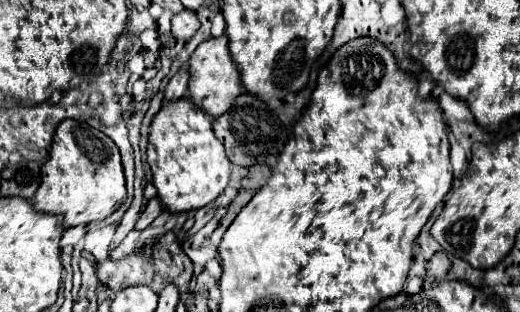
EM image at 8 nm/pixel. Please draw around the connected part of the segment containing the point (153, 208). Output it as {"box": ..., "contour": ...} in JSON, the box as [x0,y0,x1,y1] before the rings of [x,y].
{"box":[135,199,163,229],"contour":[[[151,199],[145,203],[145,209],[139,215],[139,221],[135,223],[135,229],[145,229],[159,213],[163,211],[163,207],[159,207],[159,199]]]}

